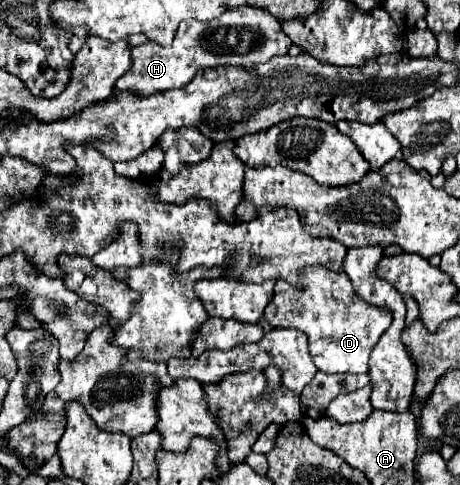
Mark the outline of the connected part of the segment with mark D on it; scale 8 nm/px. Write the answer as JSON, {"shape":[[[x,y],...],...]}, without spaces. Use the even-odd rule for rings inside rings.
{"shape":[[[309,266],[301,274],[301,284],[277,280],[275,294],[263,316],[271,326],[297,328],[309,336],[309,352],[315,366],[325,374],[369,374],[369,354],[389,328],[393,314],[365,302],[349,282],[345,272]]]}

